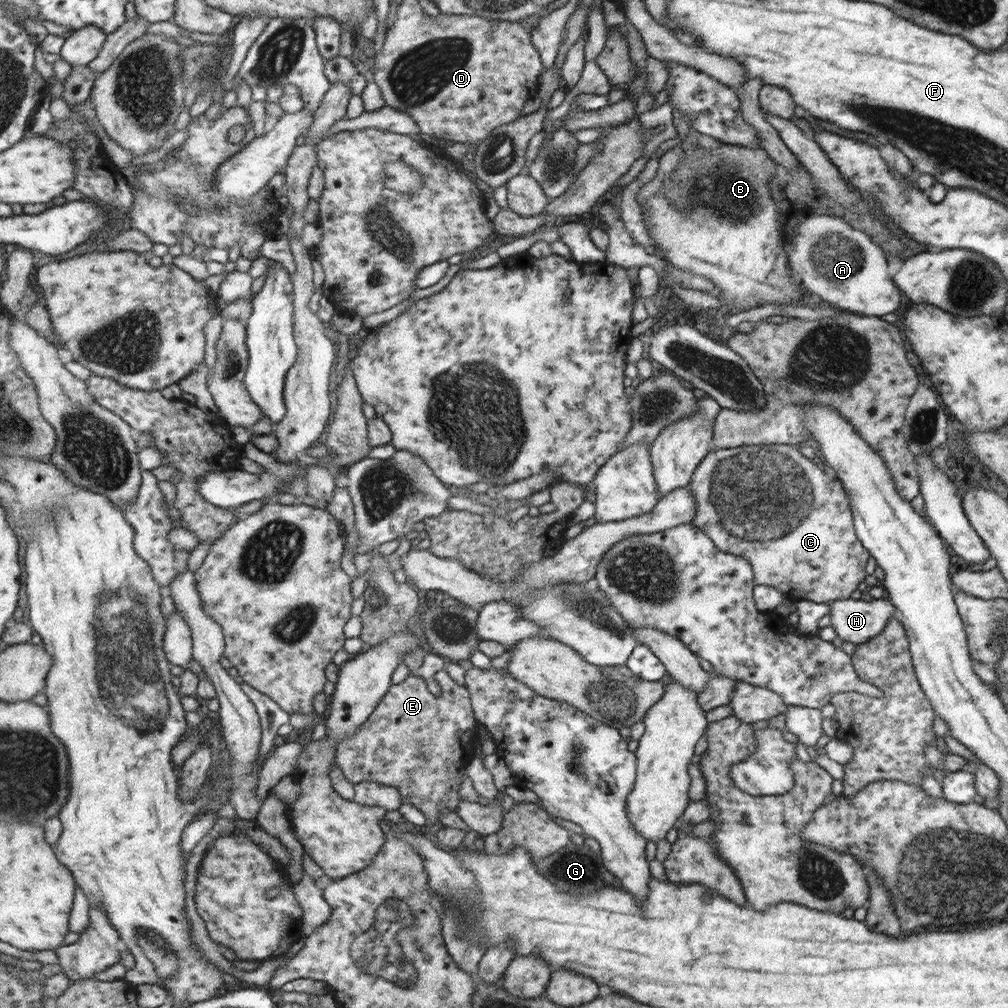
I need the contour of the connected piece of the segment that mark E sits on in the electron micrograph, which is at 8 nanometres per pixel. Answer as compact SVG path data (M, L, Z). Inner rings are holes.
M445 667L433 674L441 693L434 696L427 690L425 680L419 676L407 675L398 684L390 684L387 692L379 700L379 708L375 708L375 716L361 724L359 730L351 738L339 742L336 762L344 771L345 777L354 785L363 782L375 782L383 786L395 788L400 794L402 803L407 803L420 810L427 822L437 812L451 812L457 804L457 768L463 764L463 748L473 746L471 732L475 732L475 720L471 714L469 697L464 685L457 685L448 675Z

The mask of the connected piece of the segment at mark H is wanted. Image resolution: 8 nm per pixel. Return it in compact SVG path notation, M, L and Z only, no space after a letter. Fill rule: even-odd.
M846 598L830 601L827 616L836 636L854 645L863 645L885 630L888 620L898 617L888 599L864 601Z

